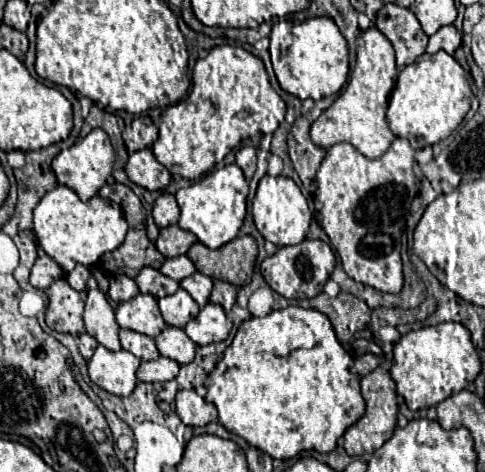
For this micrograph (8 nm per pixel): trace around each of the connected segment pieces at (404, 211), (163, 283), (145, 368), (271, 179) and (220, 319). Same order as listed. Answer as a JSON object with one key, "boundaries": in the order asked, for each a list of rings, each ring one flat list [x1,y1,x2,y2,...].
{"boundaries":[[[395,138,389,150,375,160,365,158,351,144,335,144,317,170,317,200,323,204,319,224,337,248,345,272,355,282,391,294,403,288,399,240,417,194,413,154,405,138]],[[143,268,137,278,135,278,139,290,143,294,153,294,155,298,163,298,163,296,169,296,173,294,179,284,175,280,169,280,165,274,161,274,159,270,155,268]],[[157,358,151,362,141,362,139,370,137,370,137,378,141,382,167,382,173,380,179,372,179,364,171,358]],[[265,174,259,180,259,188,253,198,253,220,265,240,273,242,275,246,299,244,305,240,305,236,309,232,311,218,313,218,313,214,307,206,307,198,301,194,299,186,291,178]],[[207,304,201,308,201,312,183,328,185,334,199,346,211,344,211,342,221,342,229,336,231,324,219,304]]]}

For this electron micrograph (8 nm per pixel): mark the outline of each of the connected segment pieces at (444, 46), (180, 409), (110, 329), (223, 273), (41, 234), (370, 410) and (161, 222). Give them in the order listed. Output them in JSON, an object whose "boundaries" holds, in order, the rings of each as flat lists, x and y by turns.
{"boundaries":[[[449,24,449,26,443,26,441,30,437,30,431,38,429,38,429,44,427,44,427,52,429,54,435,54,439,50,445,50,447,54,453,54,457,48,461,46,461,32]],[[179,390,175,402,177,414,187,426,207,426,209,422,217,422,217,408,205,402,195,390]],[[91,276,87,282,87,304,85,304,85,330,97,338,99,344,103,344,109,350,121,350,119,344,119,324,115,320,115,312,111,304,107,302,105,292,99,290,95,278]],[[239,234,237,238,233,238,217,250,195,242,189,248,187,256,193,260,197,270,207,274,209,278,225,280,235,286,245,286,251,282,253,276,257,242,253,236,247,234]],[[55,186,49,190,33,210,33,230,43,250,65,270,71,270,71,260,83,266,93,266,105,254,123,244,127,234,127,220,121,208,113,206,111,200,93,196,81,202,69,186]],[[385,366,375,368,369,376,361,378,361,392,363,398,367,402,367,410,365,414,351,426,347,428,343,440,345,440,345,452,349,456,363,456,363,454,373,454,377,448,381,448,381,444,385,444,395,426,397,426,397,394,395,394,395,382,389,376]],[[163,192,163,194,155,200,153,218,155,218,155,224,157,224,159,228,177,224,177,220,179,220,179,208,177,208,177,200,175,200,173,194]]]}

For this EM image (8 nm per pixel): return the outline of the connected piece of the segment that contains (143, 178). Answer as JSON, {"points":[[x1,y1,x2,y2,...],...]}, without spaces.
{"points":[[149,148,131,154,125,164,125,172,131,182,147,190,165,190,171,182,169,170,157,162]]}

